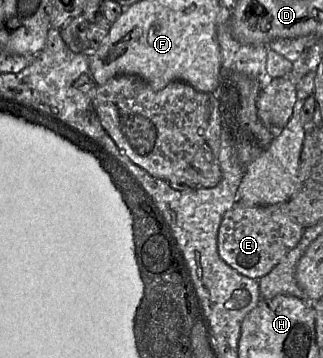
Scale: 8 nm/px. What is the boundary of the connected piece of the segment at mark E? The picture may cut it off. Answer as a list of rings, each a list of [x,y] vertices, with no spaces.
[[[237,201],[221,221],[217,249],[220,258],[240,274],[259,280],[300,242],[305,228],[290,214],[288,203],[249,207]]]

